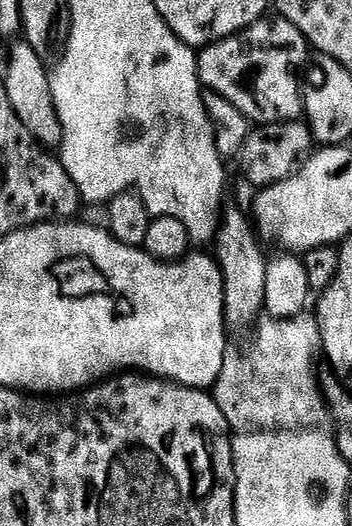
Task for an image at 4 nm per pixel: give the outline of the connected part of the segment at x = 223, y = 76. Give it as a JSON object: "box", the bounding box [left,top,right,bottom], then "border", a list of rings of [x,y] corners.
{"box":[198,16,309,125],"border":[[[264,16],[262,21],[254,21],[247,29],[234,33],[212,45],[198,50],[199,84],[204,90],[211,90],[233,103],[237,110],[244,113],[251,123],[259,125],[284,125],[286,121],[299,121],[305,113],[305,89],[299,86],[299,68],[307,61],[309,46],[305,35],[293,27],[284,17]]]}

